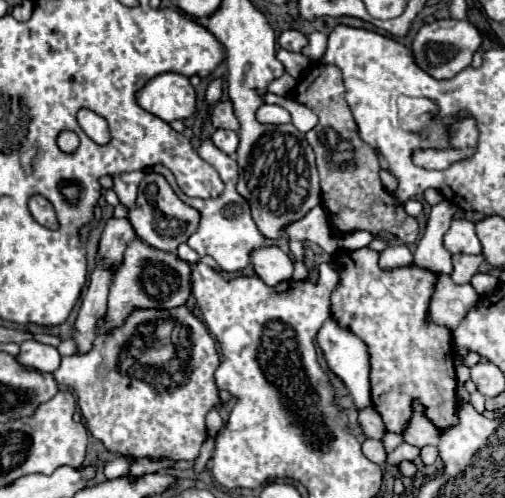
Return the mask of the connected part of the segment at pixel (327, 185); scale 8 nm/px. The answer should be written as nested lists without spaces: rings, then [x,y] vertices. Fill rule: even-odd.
[[[314,64],[292,94],[296,102],[308,106],[318,116],[318,124],[306,132],[306,142],[316,154],[322,204],[330,214],[330,224],[336,234],[348,234],[354,230],[368,230],[372,234],[388,232],[398,236],[404,244],[412,244],[418,240],[418,222],[408,216],[402,202],[382,186],[376,150],[360,138],[344,92],[342,72],[336,66]]]

